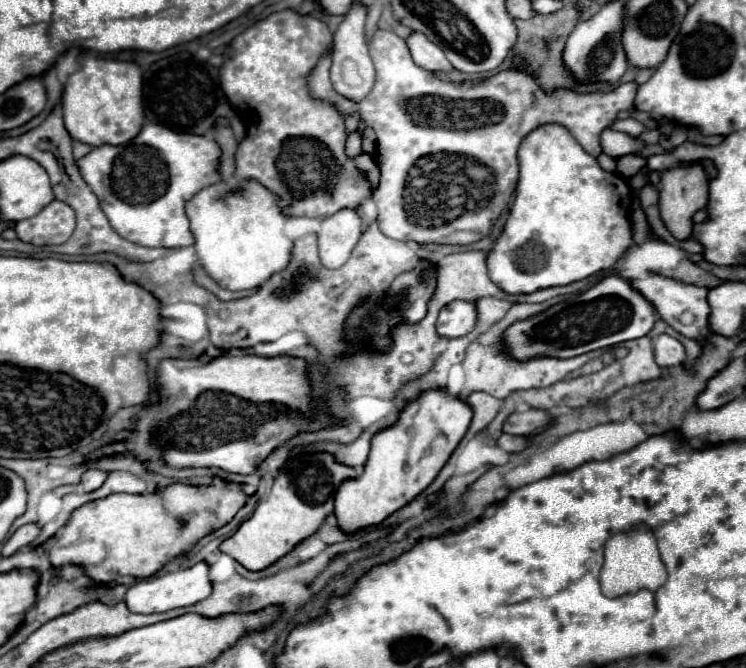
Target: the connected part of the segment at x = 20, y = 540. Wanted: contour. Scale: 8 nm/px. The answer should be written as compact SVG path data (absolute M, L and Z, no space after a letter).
M25 524L21 528L15 530L15 534L3 544L3 550L1 550L1 556L11 556L15 554L19 548L31 544L41 532L41 526L39 524Z

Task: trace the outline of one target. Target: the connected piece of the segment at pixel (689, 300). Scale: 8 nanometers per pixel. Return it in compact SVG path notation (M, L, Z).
M649 274L647 278L641 280L631 280L633 290L637 290L647 302L653 304L657 316L665 320L671 328L681 332L687 338L699 340L699 326L707 326L709 322L709 304L707 304L707 288L693 286L693 284L683 284L679 280L661 276L661 274Z

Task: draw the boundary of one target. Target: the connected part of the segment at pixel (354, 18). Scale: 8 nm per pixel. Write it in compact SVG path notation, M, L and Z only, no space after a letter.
M353 6L333 36L331 84L339 94L353 98L353 100L365 98L375 82L375 70L373 70L371 56L367 52L367 40L365 40L365 18L367 18L367 8Z

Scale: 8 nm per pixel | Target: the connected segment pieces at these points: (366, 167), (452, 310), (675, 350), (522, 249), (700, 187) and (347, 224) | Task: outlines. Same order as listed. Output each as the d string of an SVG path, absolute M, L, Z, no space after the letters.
M361 154L361 156L357 156L357 158L355 158L355 166L357 166L357 170L369 180L371 190L377 190L377 184L379 184L379 168L377 168L373 156L371 156L371 154Z
M455 300L441 308L437 318L437 334L443 338L465 336L475 324L475 304Z
M661 334L653 340L653 350L655 350L655 362L661 368L669 368L669 366L677 366L685 362L683 344L667 334Z
M549 124L549 126L537 128L535 132L531 132L525 138L525 142L521 144L521 148L519 148L519 164L521 164L521 172L519 172L519 182L517 182L517 188L515 188L513 206L509 210L509 216L507 216L499 236L493 238L491 250L487 254L487 270L489 270L491 280L501 290L505 290L507 294L519 296L519 294L531 294L531 292L537 292L537 290L543 290L543 288L551 288L551 286L565 286L565 284L583 280L583 278L587 278L587 276L591 276L591 274L595 274L599 270L613 268L615 262L621 258L621 254L625 254L625 250L633 244L633 234L631 234L631 224L629 224L629 208L631 208L631 188L629 188L629 182L621 174L617 174L617 172L605 172L597 164L597 160L593 156L589 156L577 144L577 140L567 132L567 128L563 128L559 124Z
M687 164L665 170L659 178L659 196L661 196L659 208L663 224L677 240L687 240L693 232L693 214L697 210L703 210L707 204L707 174L703 166Z
M343 208L333 216L323 218L321 230L317 234L321 264L325 268L339 268L345 264L361 232L361 218L351 208Z

